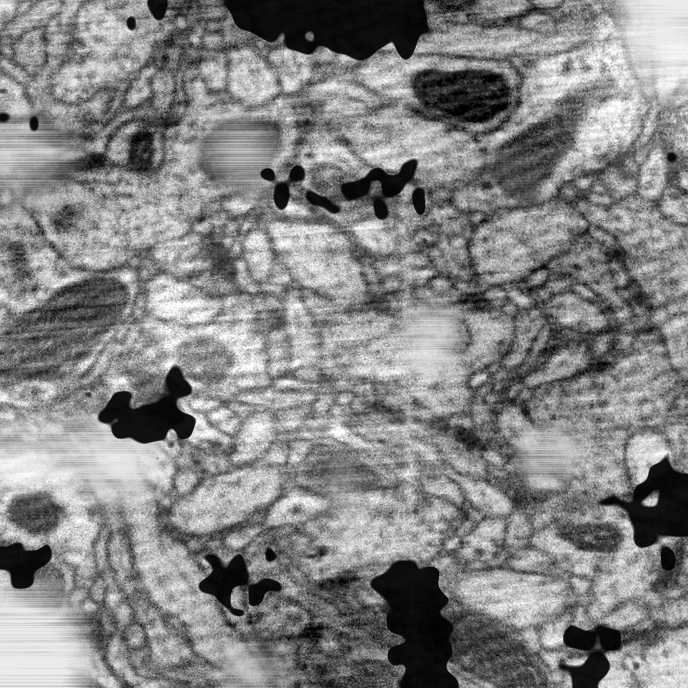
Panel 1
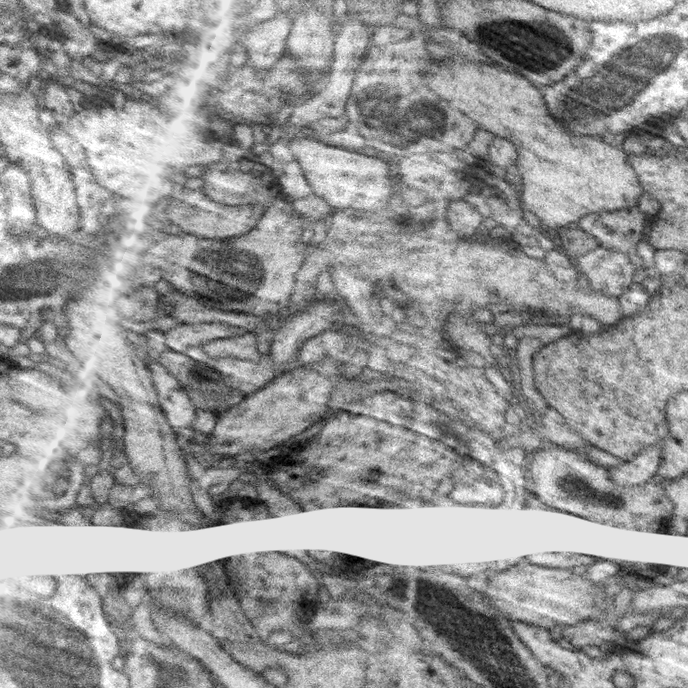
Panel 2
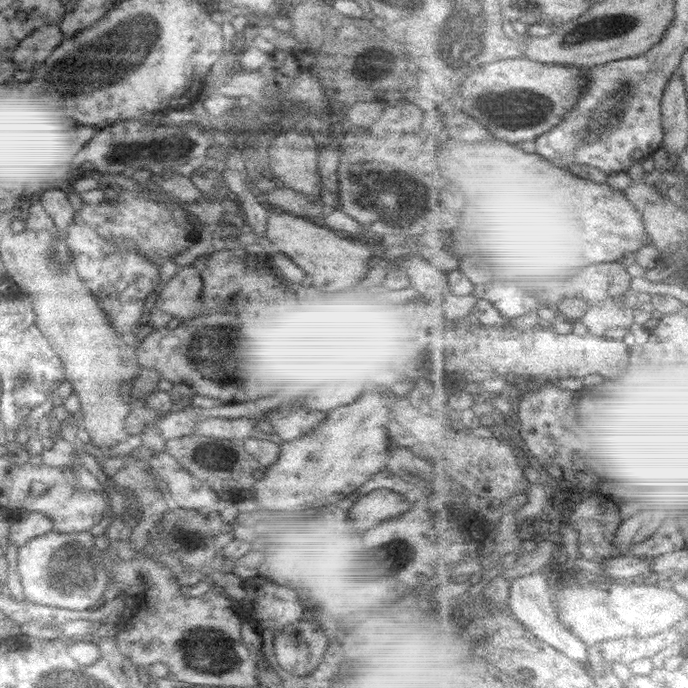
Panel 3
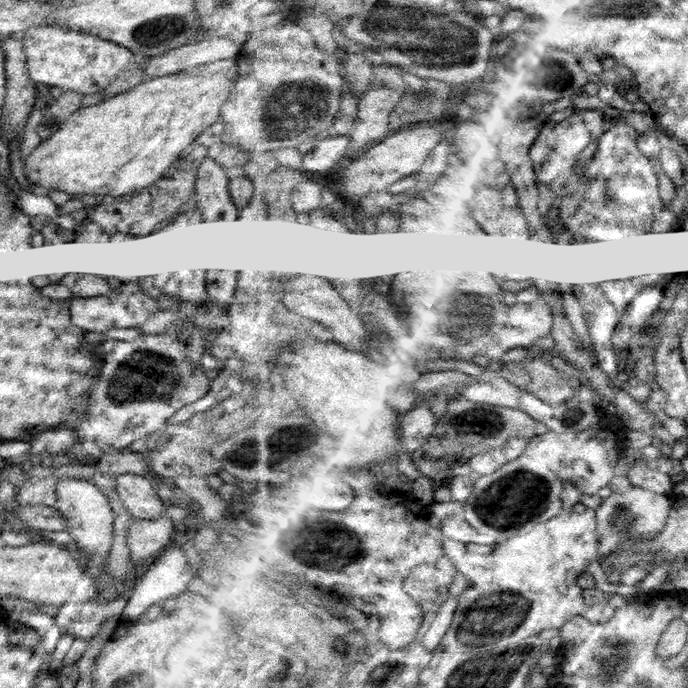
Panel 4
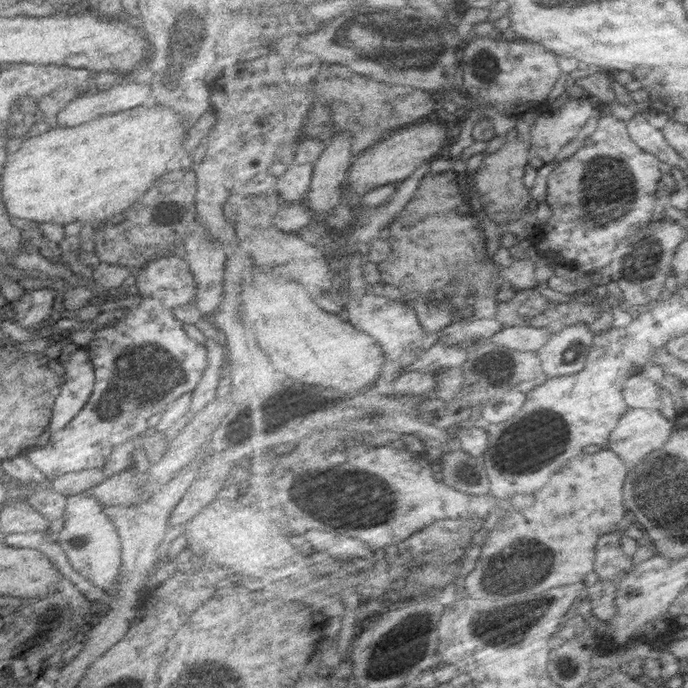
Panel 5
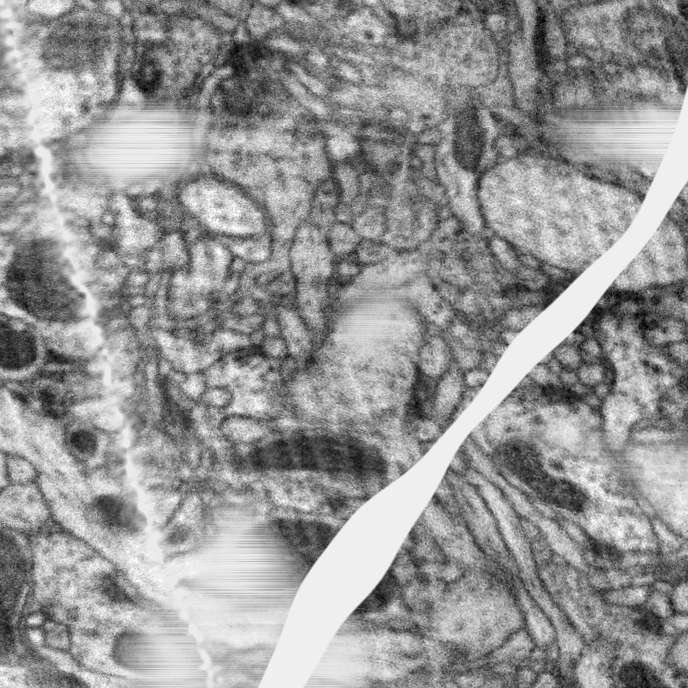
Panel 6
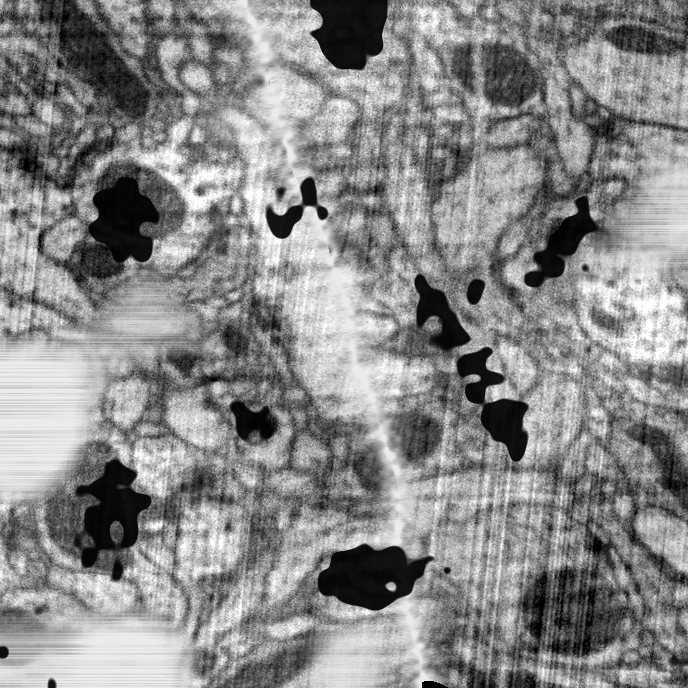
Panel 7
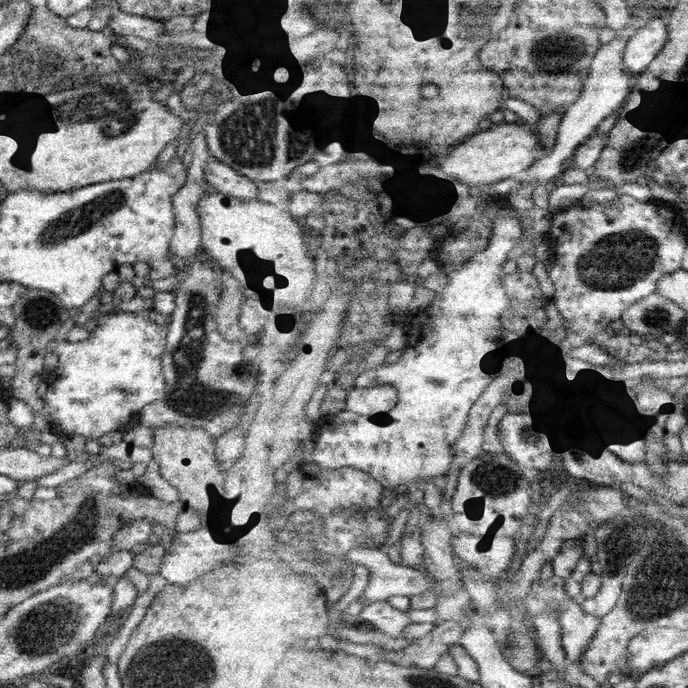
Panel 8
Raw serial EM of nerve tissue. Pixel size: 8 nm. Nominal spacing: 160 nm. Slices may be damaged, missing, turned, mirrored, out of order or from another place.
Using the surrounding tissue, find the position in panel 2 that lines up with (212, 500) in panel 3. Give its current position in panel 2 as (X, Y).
(194, 421)

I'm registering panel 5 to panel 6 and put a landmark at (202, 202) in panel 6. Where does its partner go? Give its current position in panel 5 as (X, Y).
(437, 143)

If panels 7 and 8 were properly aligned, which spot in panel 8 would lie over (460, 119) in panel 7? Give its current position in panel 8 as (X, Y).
(298, 186)

